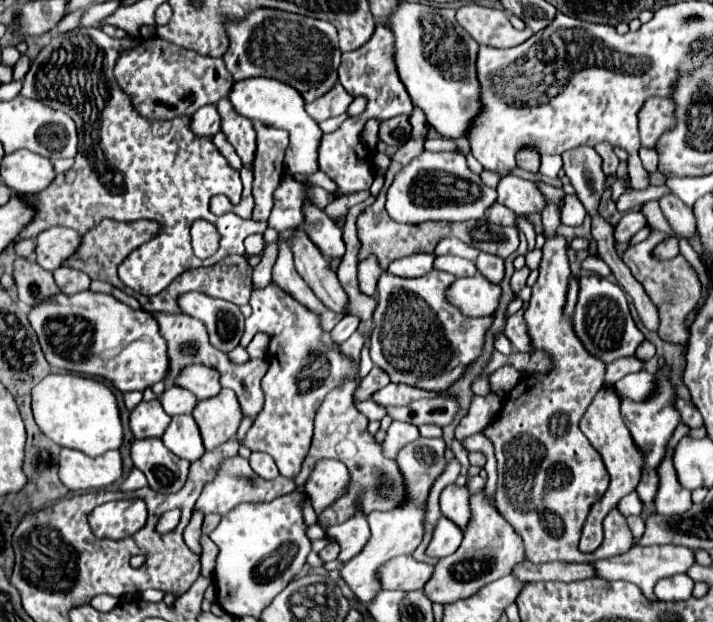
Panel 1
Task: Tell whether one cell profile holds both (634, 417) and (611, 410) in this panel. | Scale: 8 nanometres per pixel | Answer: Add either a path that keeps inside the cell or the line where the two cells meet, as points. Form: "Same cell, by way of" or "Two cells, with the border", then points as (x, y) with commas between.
Two cells, with the border (621, 399), (621, 410), (624, 414), (625, 424), (629, 427), (633, 440), (640, 447), (641, 452), (645, 454), (644, 471)

